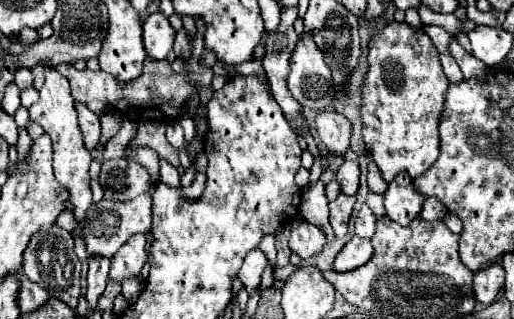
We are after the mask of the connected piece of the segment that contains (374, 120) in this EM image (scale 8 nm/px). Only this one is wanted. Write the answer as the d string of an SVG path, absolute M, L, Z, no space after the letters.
M389 23L383 31L375 33L369 43L369 73L363 85L363 139L371 149L375 163L379 165L383 179L393 181L401 171L407 171L413 179L423 175L439 155L439 115L443 111L443 97L449 87L449 79L443 73L439 51L431 39L421 31L415 33L407 23Z

